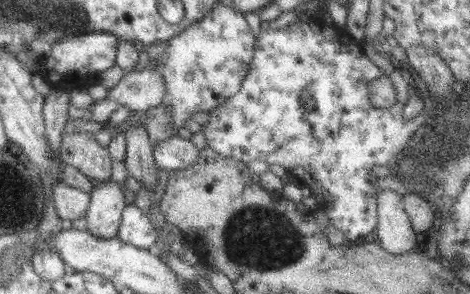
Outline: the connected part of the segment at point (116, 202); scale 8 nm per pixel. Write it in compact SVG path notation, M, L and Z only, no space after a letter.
M101 181L92 187L84 216L86 232L102 240L117 237L121 210L126 205L124 191L118 183Z

